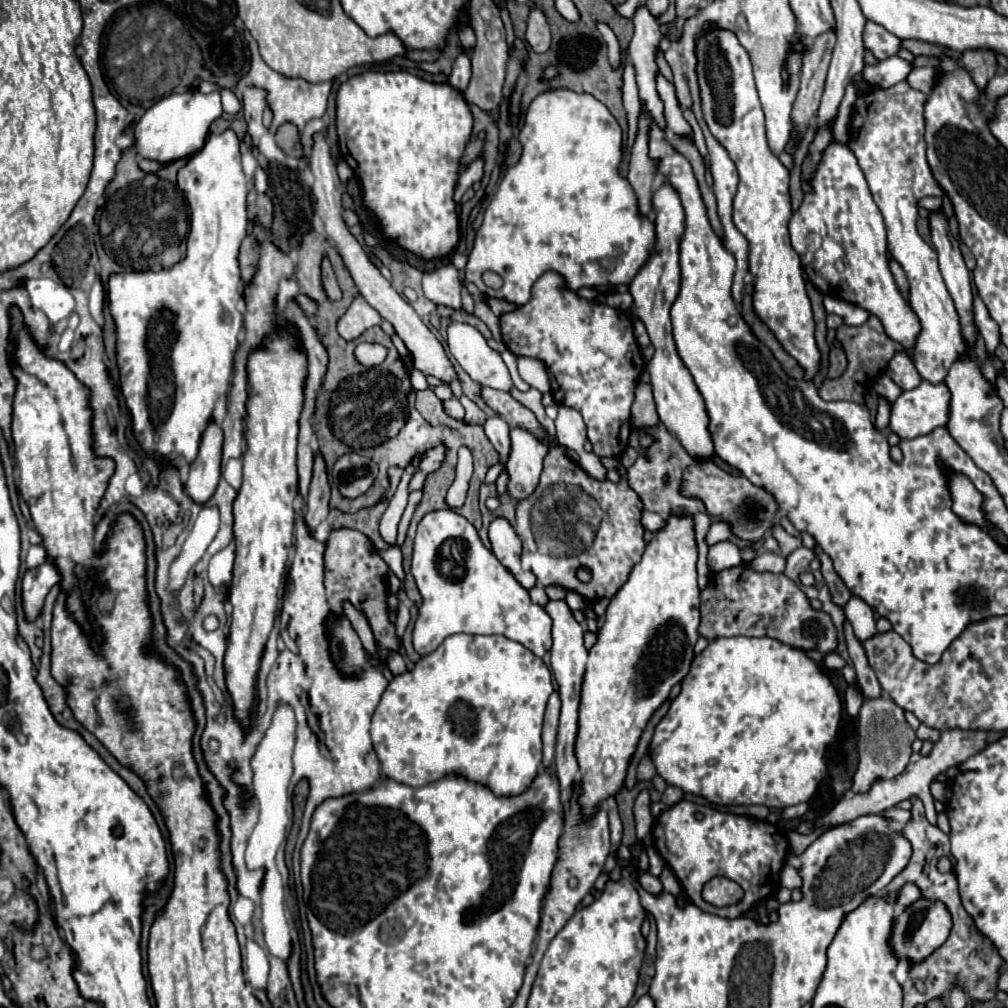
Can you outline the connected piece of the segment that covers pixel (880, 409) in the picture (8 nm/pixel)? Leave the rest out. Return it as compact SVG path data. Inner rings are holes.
M881 396L879 398L879 406L877 406L877 420L875 420L875 428L877 430L885 430L889 424L889 402Z

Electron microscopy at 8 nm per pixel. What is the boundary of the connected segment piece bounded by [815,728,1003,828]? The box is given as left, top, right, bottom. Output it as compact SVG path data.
M961 728L945 730L945 732L941 732L939 742L933 746L933 750L931 750L929 756L923 756L923 754L915 752L915 754L911 756L911 762L907 764L907 768L905 768L903 774L899 774L899 776L895 776L895 778L891 778L891 780L877 780L867 792L855 794L855 796L849 798L849 800L847 800L847 798L839 800L825 816L821 816L819 820L815 820L815 828L845 824L845 822L855 820L855 818L859 818L859 816L863 816L863 814L881 814L881 812L885 812L885 810L897 806L899 802L909 800L911 796L917 796L917 798L923 800L923 804L927 806L927 820L929 820L933 826L937 826L937 812L935 812L935 806L933 806L933 796L931 796L931 792L929 792L931 780L933 780L937 774L949 770L949 766L957 766L959 762L965 762L969 756L977 754L979 750L983 750L983 746L985 746L987 742L993 742L993 740L997 740L997 738L1001 738L1001 736L1003 736L1003 732L985 732L985 730L977 730L977 732L975 732L975 730L961 730Z

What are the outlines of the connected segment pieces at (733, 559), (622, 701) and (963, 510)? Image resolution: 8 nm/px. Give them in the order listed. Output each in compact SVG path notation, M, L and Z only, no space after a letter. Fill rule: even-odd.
M719 542L709 548L707 564L709 564L711 572L723 572L729 568L737 568L737 564L743 564L743 560L741 560L741 552L735 544Z
M671 516L667 518L667 526L659 530L657 540L647 544L643 558L633 566L629 580L611 598L605 622L597 634L597 644L589 650L589 662L583 678L579 706L579 734L575 754L583 774L583 794L579 796L579 802L587 816L597 810L603 798L615 794L621 788L629 760L635 754L645 724L649 722L651 714L665 702L673 684L681 682L689 672L693 660L693 646L699 636L697 628L701 604L695 562L697 546L693 536L693 522L687 516ZM647 664L657 664L655 672L647 672Z
M951 474L949 490L951 490L951 498L953 498L953 512L957 516L961 516L965 522L979 524L979 526L987 528L983 512L981 512L983 496L971 484L971 480L961 474Z

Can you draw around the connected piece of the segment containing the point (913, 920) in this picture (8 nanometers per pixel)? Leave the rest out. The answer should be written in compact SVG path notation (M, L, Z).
M921 898L915 904L911 904L909 908L905 908L903 912L897 912L893 918L893 930L891 930L891 950L895 954L895 958L907 958L913 964L925 960L925 956L931 956L949 936L951 930L951 916L947 912L947 908L941 902L935 900L927 900Z

